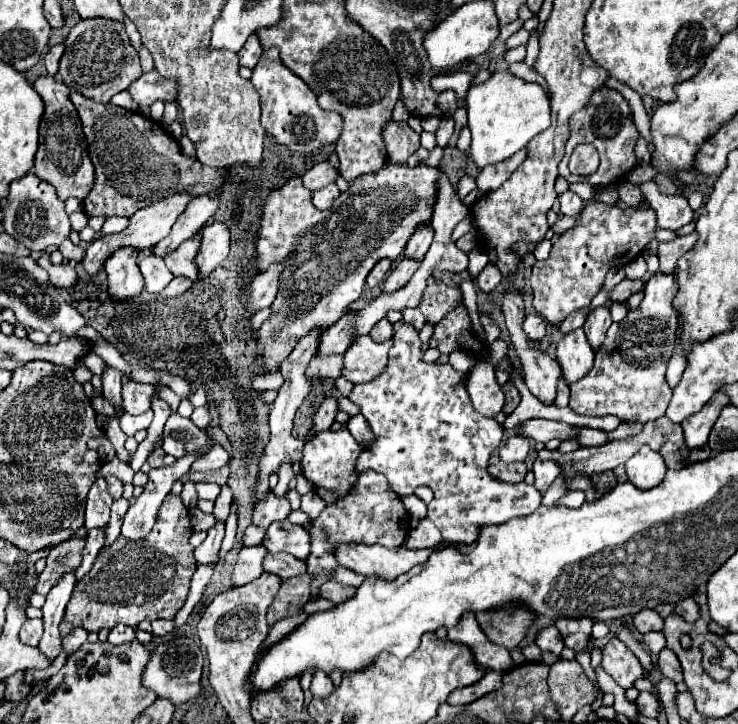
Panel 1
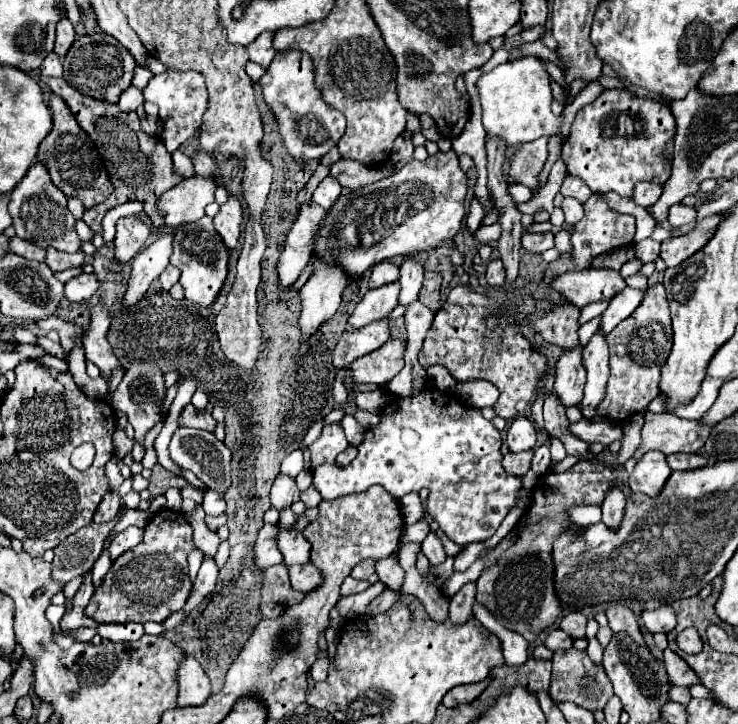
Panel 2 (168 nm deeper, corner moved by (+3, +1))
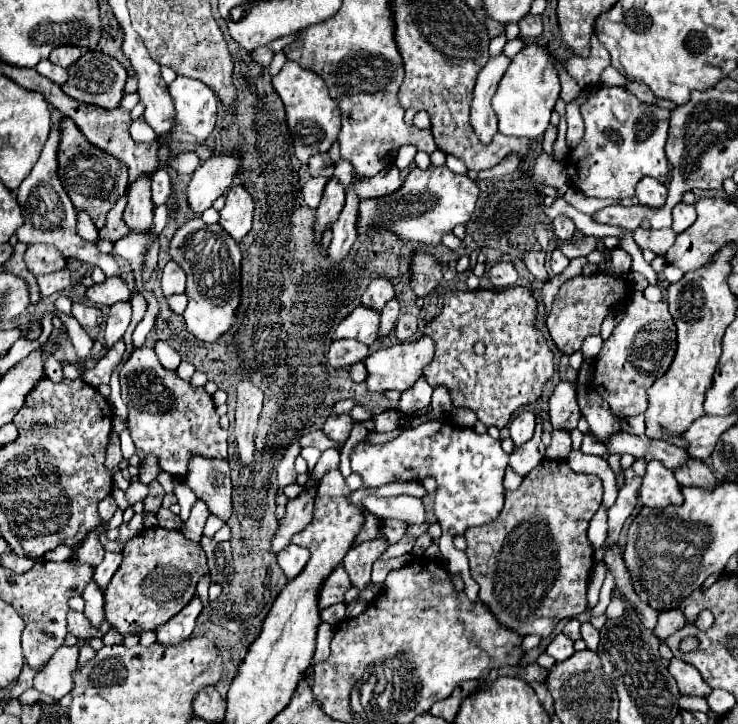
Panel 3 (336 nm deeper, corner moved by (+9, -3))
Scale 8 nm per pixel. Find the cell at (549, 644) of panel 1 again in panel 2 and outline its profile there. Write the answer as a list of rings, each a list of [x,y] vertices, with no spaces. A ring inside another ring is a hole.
[[[553,630],[553,632],[547,636],[545,646],[547,646],[549,650],[553,650],[553,652],[559,650],[559,648],[567,650],[567,648],[573,646],[573,638],[571,638],[567,632],[563,632],[563,630]]]

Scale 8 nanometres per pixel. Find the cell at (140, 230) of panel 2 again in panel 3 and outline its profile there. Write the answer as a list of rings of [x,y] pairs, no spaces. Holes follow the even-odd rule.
[[[139,178],[127,190],[127,208],[123,222],[129,232],[147,232],[153,224],[153,202],[151,202],[151,178]]]

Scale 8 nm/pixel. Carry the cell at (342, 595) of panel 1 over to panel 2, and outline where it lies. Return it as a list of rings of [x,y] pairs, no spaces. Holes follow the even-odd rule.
[[[347,578],[341,586],[341,596],[349,596],[349,594],[357,594],[357,592],[363,592],[369,588],[369,582],[367,580],[355,580],[355,578]]]

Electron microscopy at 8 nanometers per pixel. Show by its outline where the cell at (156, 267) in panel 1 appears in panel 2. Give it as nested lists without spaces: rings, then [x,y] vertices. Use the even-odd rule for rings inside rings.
[[[169,264],[169,266],[163,270],[163,274],[159,276],[159,280],[161,280],[161,286],[163,286],[163,290],[171,290],[171,286],[179,282],[179,268]]]

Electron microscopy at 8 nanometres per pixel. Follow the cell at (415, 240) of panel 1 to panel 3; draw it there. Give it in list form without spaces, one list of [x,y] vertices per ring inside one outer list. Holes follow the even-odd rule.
[[[393,296],[393,300],[387,302],[387,306],[381,310],[381,324],[379,324],[379,338],[387,336],[391,328],[395,326],[399,318],[399,296]]]

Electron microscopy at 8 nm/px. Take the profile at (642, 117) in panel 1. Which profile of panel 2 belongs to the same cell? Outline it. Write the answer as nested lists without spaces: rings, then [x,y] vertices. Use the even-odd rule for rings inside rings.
[[[521,56],[495,66],[491,72],[479,78],[477,88],[481,96],[483,126],[487,130],[487,136],[499,136],[507,142],[507,146],[517,146],[551,134],[563,134],[563,138],[567,138],[577,112],[593,102],[604,90],[599,81],[589,83],[572,104],[566,107],[564,113],[555,118],[555,114],[551,112],[553,94],[551,94],[549,72],[541,62],[541,58],[537,56]]]

